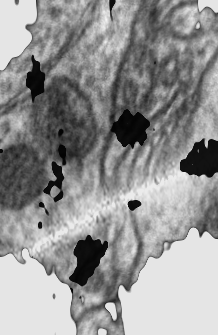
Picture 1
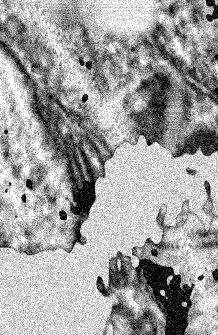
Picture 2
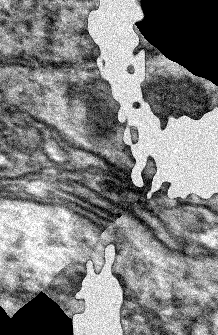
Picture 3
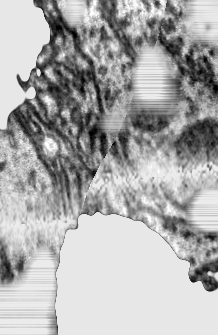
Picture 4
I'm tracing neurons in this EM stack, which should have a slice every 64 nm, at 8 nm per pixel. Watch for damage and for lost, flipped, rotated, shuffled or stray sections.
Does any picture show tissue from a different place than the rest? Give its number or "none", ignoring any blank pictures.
none

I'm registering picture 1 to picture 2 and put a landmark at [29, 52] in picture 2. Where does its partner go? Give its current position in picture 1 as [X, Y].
[208, 39]

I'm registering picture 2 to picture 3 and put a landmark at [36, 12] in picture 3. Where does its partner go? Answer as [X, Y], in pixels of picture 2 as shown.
[190, 3]

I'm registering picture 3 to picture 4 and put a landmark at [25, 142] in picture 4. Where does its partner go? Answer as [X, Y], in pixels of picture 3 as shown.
[18, 205]

